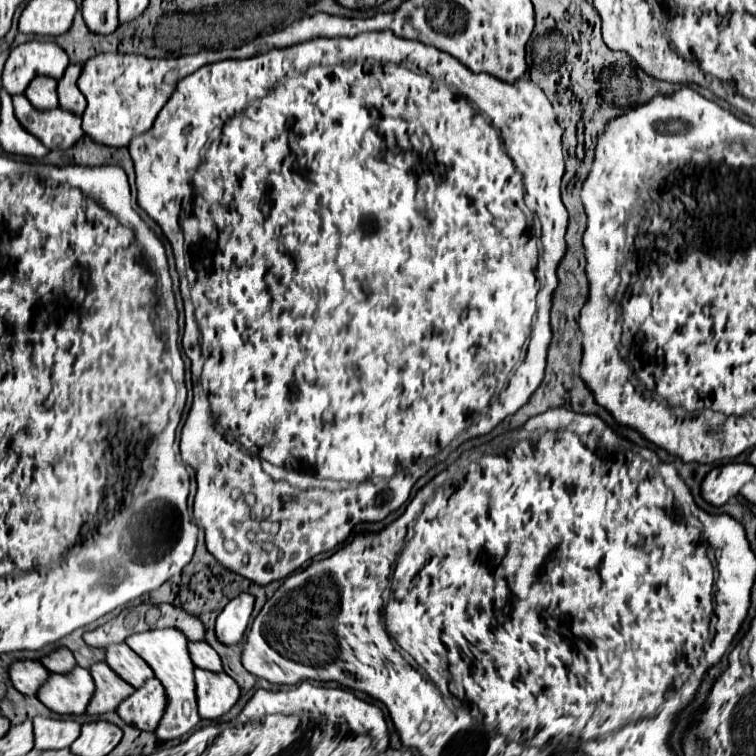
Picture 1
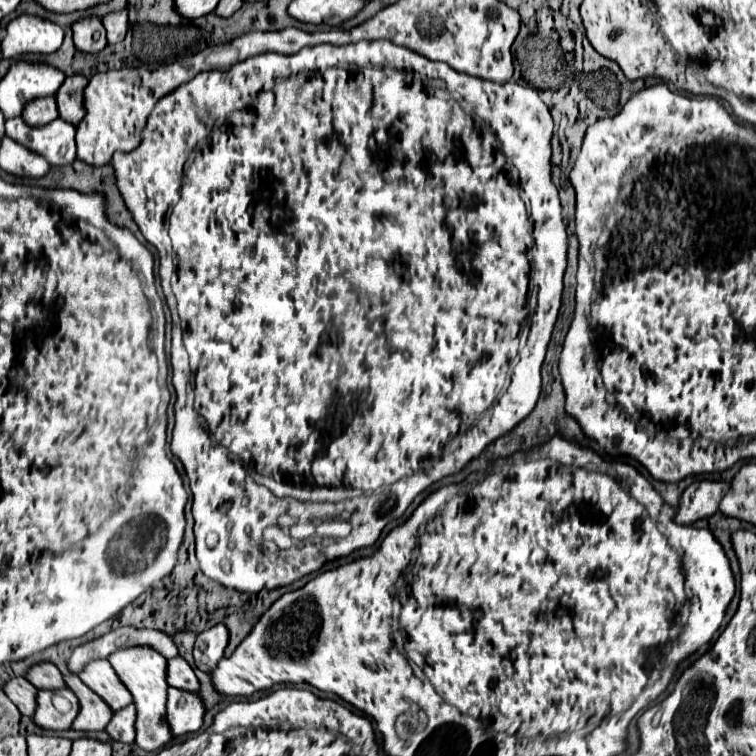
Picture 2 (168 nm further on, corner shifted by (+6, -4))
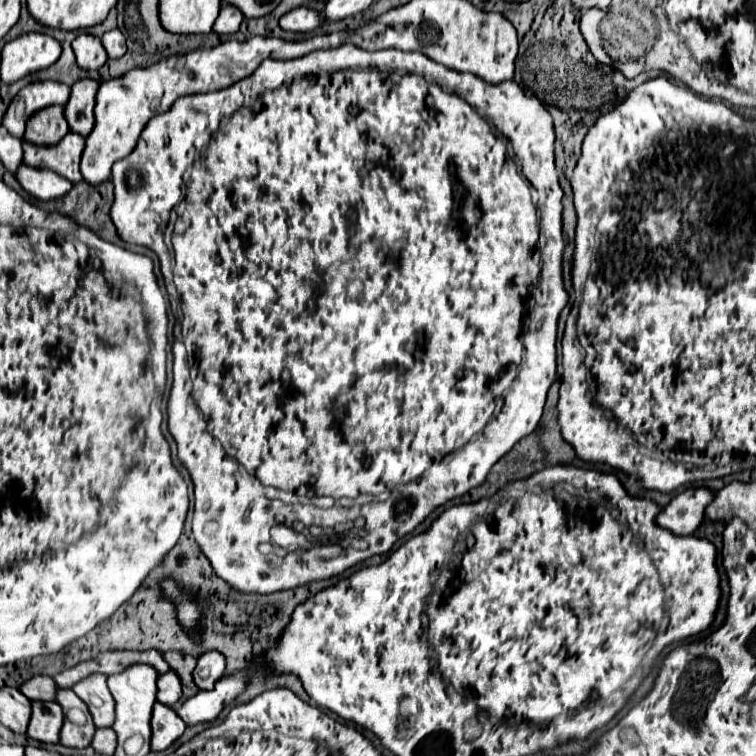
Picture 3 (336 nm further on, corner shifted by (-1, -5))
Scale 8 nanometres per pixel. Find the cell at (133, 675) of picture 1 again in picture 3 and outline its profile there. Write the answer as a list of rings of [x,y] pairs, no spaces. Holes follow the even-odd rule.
[[[90,674],[88,678],[84,678],[84,682],[72,686],[72,690],[88,704],[96,728],[112,726],[112,722],[116,720],[116,702],[112,700],[112,692],[108,690],[104,674]]]

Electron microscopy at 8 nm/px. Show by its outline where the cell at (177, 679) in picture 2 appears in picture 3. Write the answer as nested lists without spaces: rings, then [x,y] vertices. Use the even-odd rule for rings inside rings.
[[[168,670],[168,674],[162,674],[158,678],[158,702],[166,706],[174,706],[182,696],[182,682],[180,676],[174,670]]]

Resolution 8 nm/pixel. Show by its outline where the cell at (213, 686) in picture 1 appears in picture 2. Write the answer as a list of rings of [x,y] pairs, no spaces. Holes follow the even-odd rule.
[[[169,689],[165,721],[173,737],[195,733],[203,725],[205,707],[197,693],[181,693],[181,689]]]

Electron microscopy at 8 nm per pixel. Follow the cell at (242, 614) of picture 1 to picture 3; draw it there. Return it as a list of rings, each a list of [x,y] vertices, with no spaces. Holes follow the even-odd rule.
[[[208,650],[197,659],[196,667],[193,671],[193,679],[200,690],[212,690],[214,682],[224,676],[224,666],[226,658],[218,650]]]

